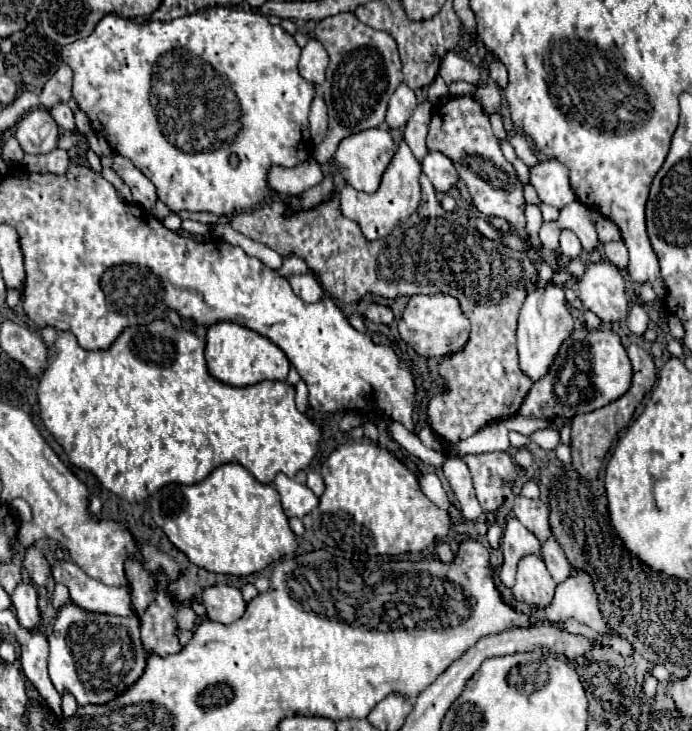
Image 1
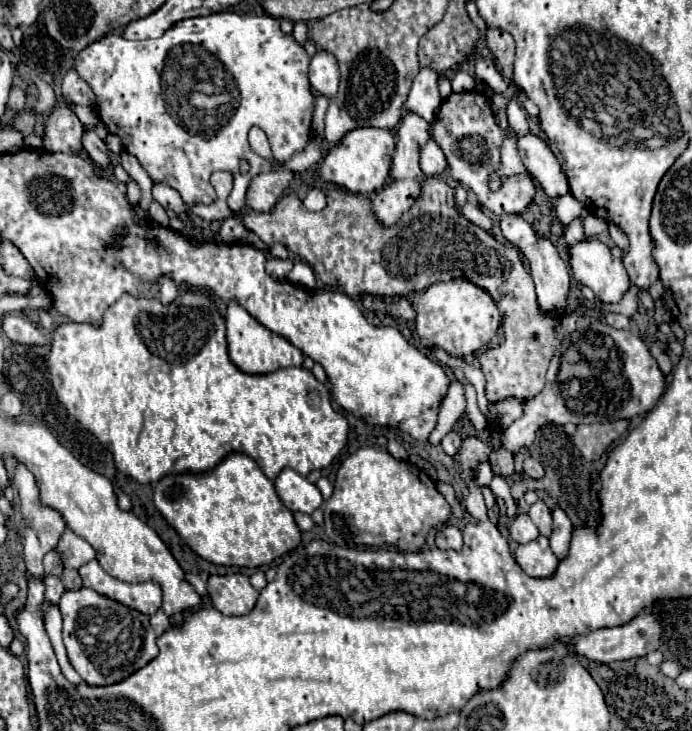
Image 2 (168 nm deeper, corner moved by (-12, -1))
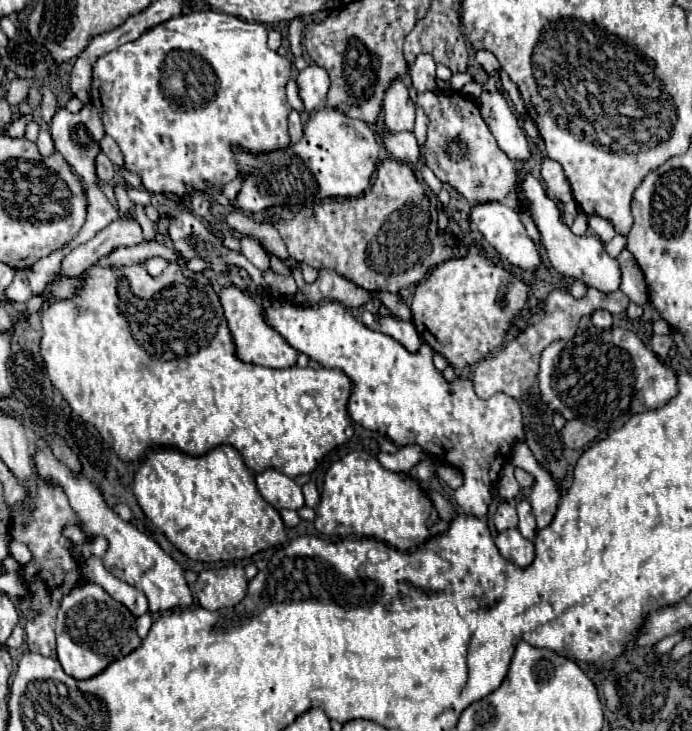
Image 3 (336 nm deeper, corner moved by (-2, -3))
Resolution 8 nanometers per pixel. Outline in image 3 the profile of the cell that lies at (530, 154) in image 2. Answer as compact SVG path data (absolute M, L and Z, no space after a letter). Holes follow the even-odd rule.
M500 90L482 92L478 98L478 108L488 128L492 130L498 146L506 152L510 160L528 160L530 142L524 130L518 124L518 118L512 114L512 108Z

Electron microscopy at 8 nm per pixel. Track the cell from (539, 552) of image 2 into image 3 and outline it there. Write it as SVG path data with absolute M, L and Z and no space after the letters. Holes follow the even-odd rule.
M508 528L508 530L498 532L494 542L496 542L496 548L500 550L500 554L508 562L512 562L520 568L526 568L534 560L534 544L530 540L526 540L518 532L518 528Z

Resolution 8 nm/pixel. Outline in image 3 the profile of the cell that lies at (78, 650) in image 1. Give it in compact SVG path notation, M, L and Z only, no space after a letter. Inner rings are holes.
M82 584L62 598L58 618L56 618L56 640L58 640L58 660L62 658L62 668L76 680L86 680L100 674L110 662L130 654L140 646L136 634L136 618L130 610L116 602L102 586Z

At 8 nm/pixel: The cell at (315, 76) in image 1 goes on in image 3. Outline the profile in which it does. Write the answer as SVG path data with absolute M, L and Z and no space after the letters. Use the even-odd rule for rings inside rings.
M310 64L296 76L296 82L298 82L298 94L304 102L306 112L314 112L314 110L320 110L326 106L330 78L324 68Z

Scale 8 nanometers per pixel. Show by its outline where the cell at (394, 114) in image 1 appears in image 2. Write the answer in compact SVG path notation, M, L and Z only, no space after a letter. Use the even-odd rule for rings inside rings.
M422 68L418 76L414 78L414 84L410 88L408 100L404 104L406 112L414 112L422 116L426 122L434 122L436 110L440 108L440 96L438 96L438 76L430 68Z

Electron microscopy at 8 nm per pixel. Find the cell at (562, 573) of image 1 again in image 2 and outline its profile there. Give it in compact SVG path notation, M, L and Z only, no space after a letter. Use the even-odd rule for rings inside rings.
M560 508L552 512L552 518L554 518L554 530L550 536L550 548L558 560L564 560L568 558L568 546L572 540L572 524L570 518Z

